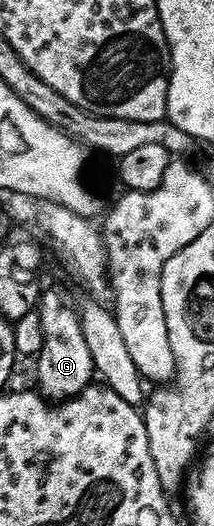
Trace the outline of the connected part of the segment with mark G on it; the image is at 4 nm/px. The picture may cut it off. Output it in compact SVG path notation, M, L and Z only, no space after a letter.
M44 290L39 297L38 313L41 317L43 347L35 363L37 390L48 401L62 401L73 398L93 383L93 368L89 357L89 345L81 333L81 321L76 304L67 303L59 291Z

